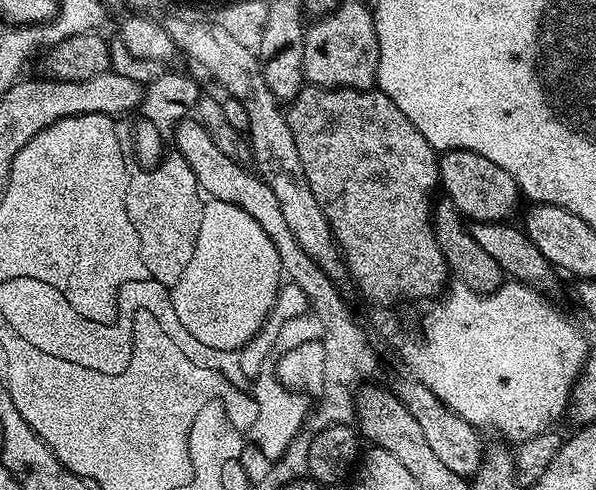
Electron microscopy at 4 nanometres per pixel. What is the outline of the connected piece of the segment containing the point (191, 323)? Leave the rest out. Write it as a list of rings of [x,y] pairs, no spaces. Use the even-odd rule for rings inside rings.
[[[216,198],[204,201],[201,212],[201,228],[197,236],[198,253],[195,254],[194,261],[190,264],[190,269],[185,271],[185,276],[179,282],[175,293],[177,300],[177,314],[183,310],[183,322],[187,328],[203,342],[209,342],[213,346],[235,346],[239,342],[246,341],[251,333],[254,333],[255,326],[262,321],[263,313],[271,303],[274,295],[275,274],[279,272],[279,265],[275,262],[275,250],[271,250],[271,242],[263,238],[263,230],[251,222],[253,216],[245,212],[237,204],[229,204],[225,200]],[[225,268],[233,272],[237,280],[237,298],[235,298],[235,288],[233,288],[233,302],[229,296],[229,302],[219,304],[219,298],[207,298],[207,292],[215,296],[219,288],[219,274],[225,274]]]

